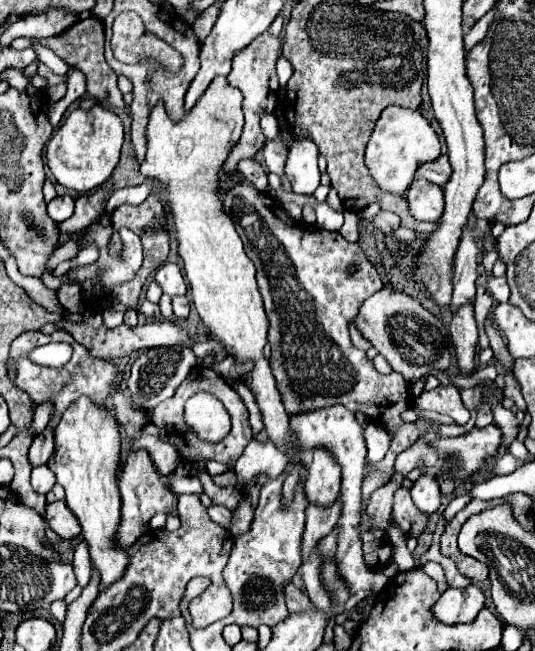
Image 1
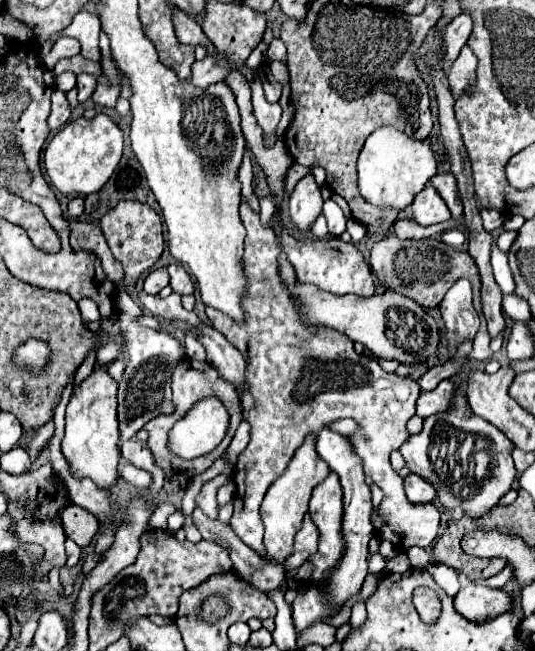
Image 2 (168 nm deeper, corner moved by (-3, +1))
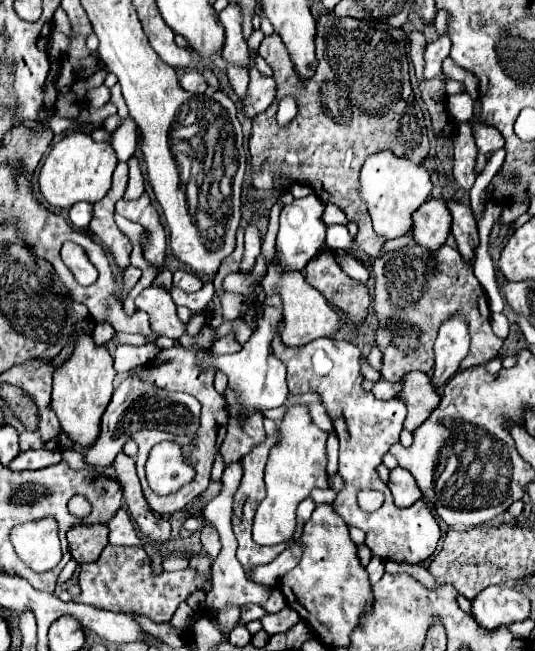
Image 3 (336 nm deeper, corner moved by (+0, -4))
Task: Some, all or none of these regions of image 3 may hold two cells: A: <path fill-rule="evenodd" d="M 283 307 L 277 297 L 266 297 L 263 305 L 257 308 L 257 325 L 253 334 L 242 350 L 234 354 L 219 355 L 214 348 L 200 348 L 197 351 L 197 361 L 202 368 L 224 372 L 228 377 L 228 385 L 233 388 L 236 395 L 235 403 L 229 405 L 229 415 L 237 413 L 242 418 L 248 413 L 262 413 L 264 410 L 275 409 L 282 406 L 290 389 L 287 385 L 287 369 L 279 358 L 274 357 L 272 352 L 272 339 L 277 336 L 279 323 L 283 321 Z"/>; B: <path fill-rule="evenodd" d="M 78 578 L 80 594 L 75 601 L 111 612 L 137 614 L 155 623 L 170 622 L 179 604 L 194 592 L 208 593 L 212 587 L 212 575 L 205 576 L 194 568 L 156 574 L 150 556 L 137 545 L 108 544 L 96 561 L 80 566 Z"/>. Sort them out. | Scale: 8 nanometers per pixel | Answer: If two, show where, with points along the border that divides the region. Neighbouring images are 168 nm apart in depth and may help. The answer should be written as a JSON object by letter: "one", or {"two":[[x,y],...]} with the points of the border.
{"A":"one","B":"one"}

